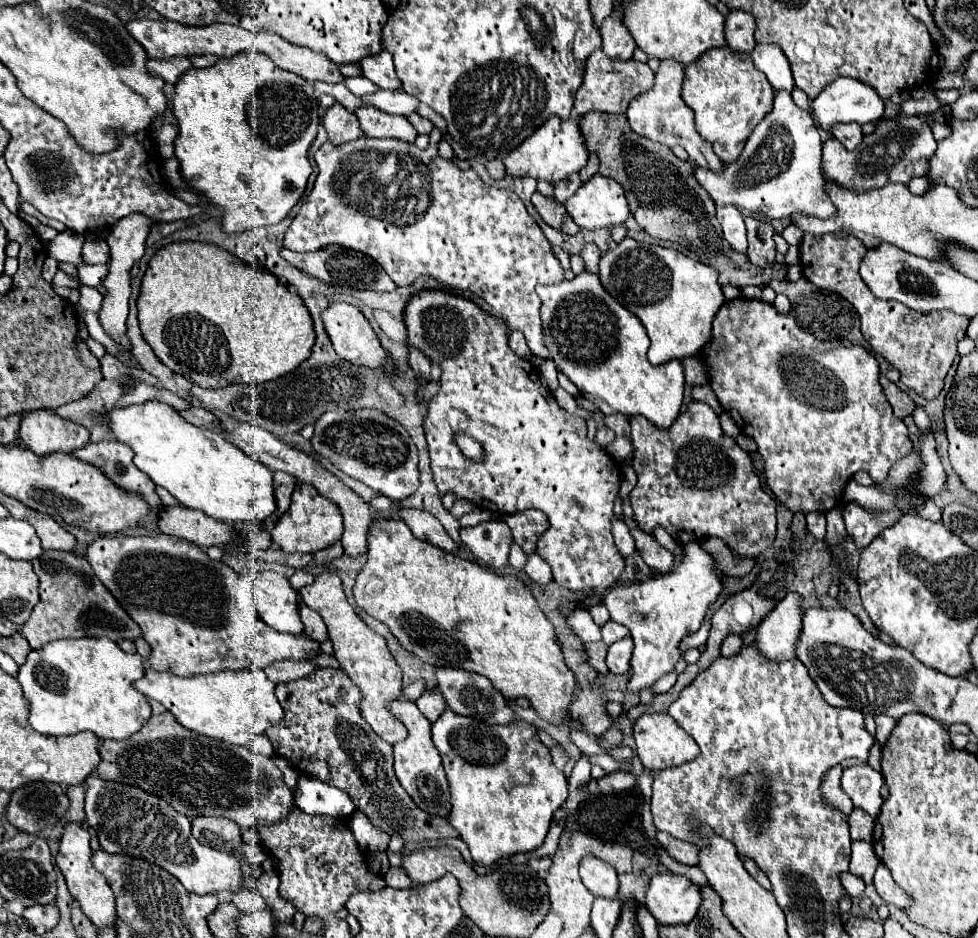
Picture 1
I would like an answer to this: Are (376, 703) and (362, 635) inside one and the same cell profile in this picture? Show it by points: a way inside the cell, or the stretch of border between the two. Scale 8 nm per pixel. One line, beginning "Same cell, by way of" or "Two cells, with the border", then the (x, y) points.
Same cell, by way of (378, 667)

